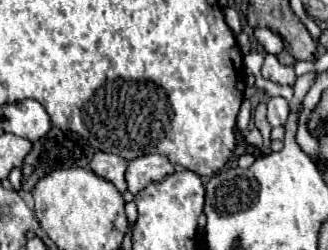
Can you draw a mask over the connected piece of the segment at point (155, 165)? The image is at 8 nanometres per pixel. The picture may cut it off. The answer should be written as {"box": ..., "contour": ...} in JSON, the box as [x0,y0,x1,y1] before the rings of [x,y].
{"box":[125,154,175,194],"contour":[[[147,154],[141,158],[135,158],[129,162],[127,172],[125,172],[125,180],[127,180],[127,190],[131,194],[137,194],[139,190],[143,190],[149,182],[157,182],[163,180],[167,174],[171,174],[175,168],[173,164],[161,156],[161,154]]]}

